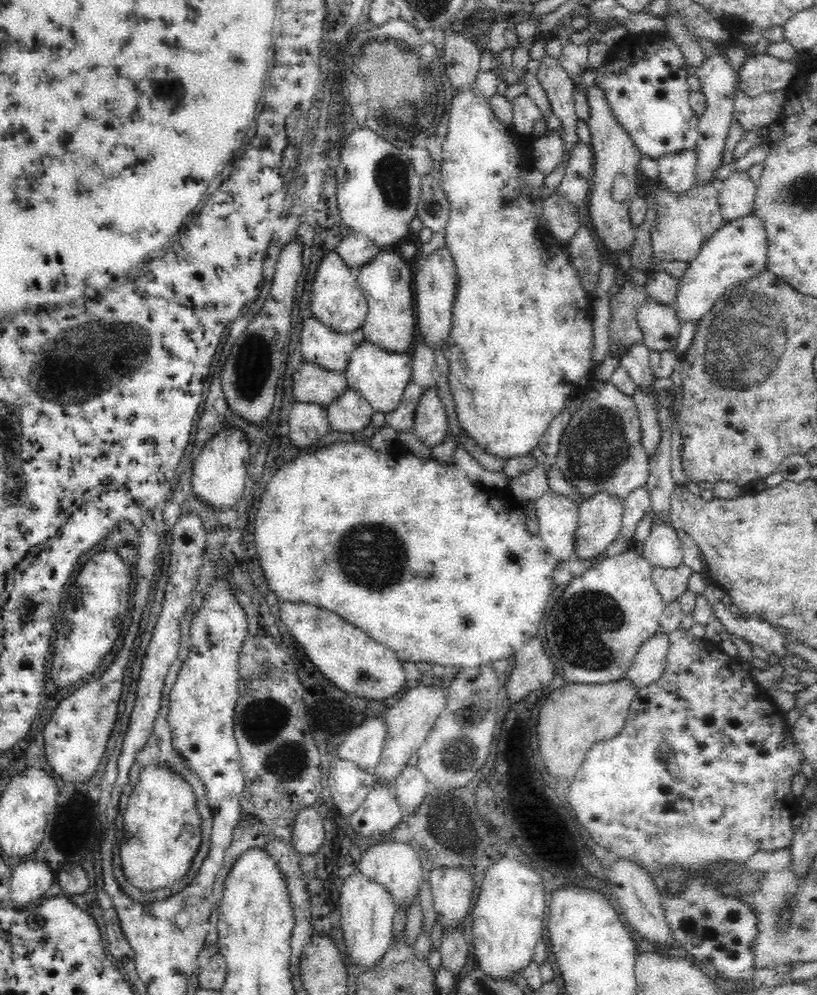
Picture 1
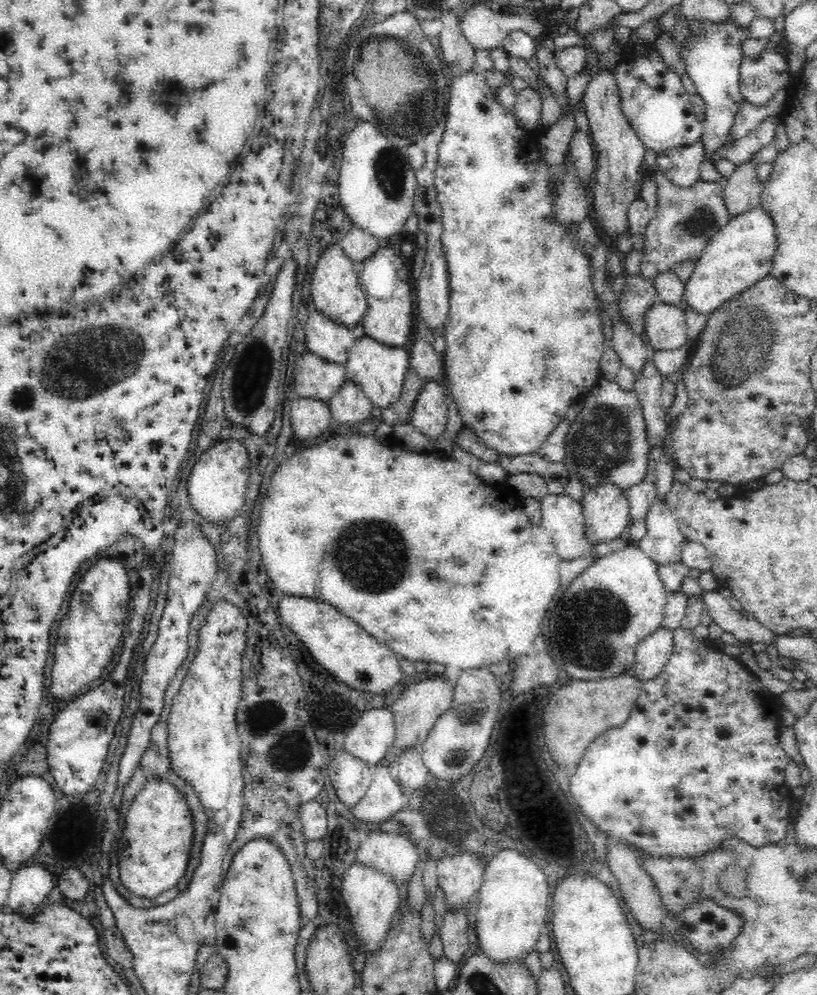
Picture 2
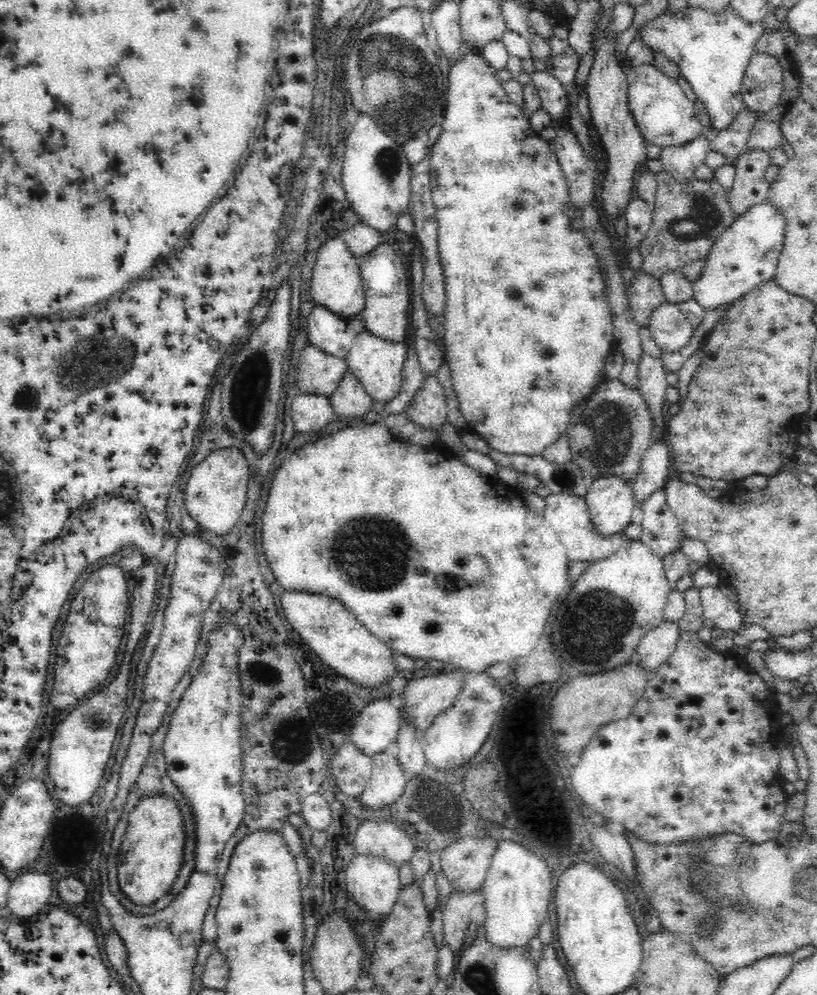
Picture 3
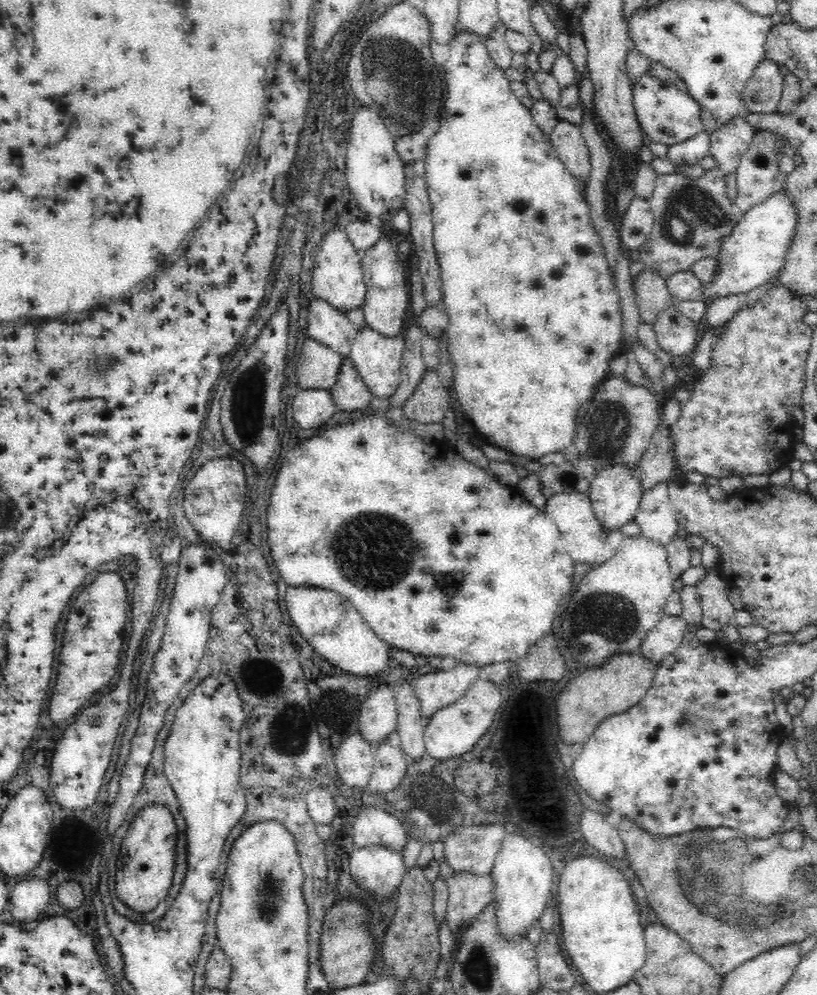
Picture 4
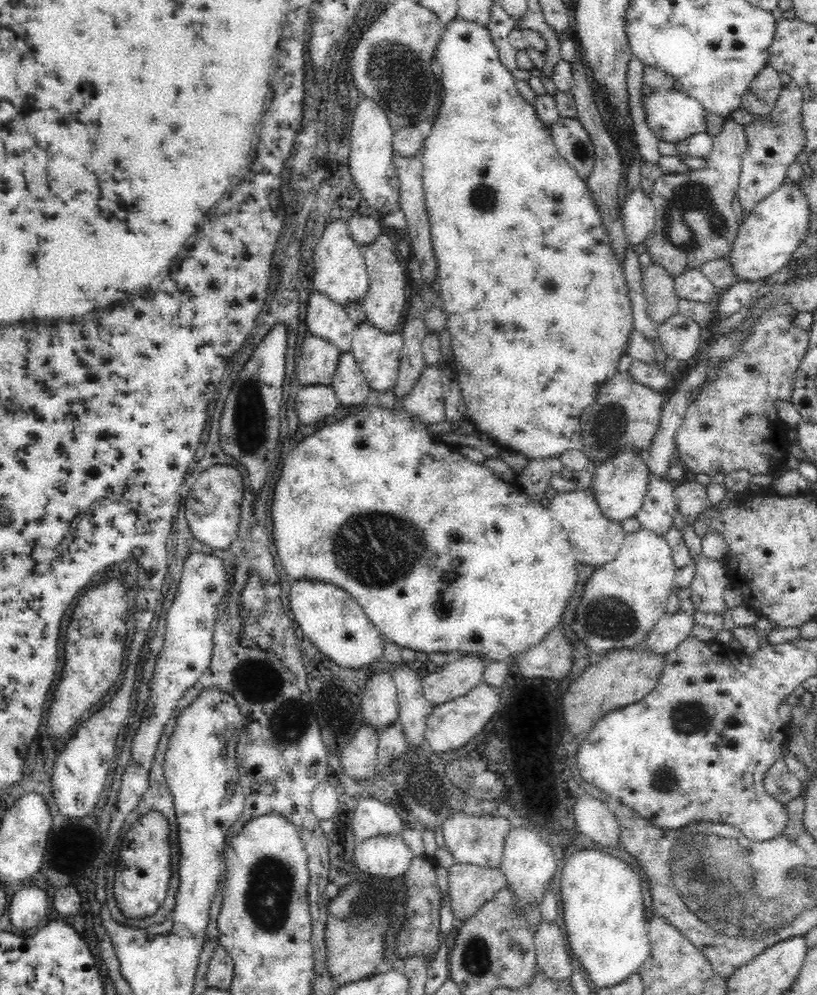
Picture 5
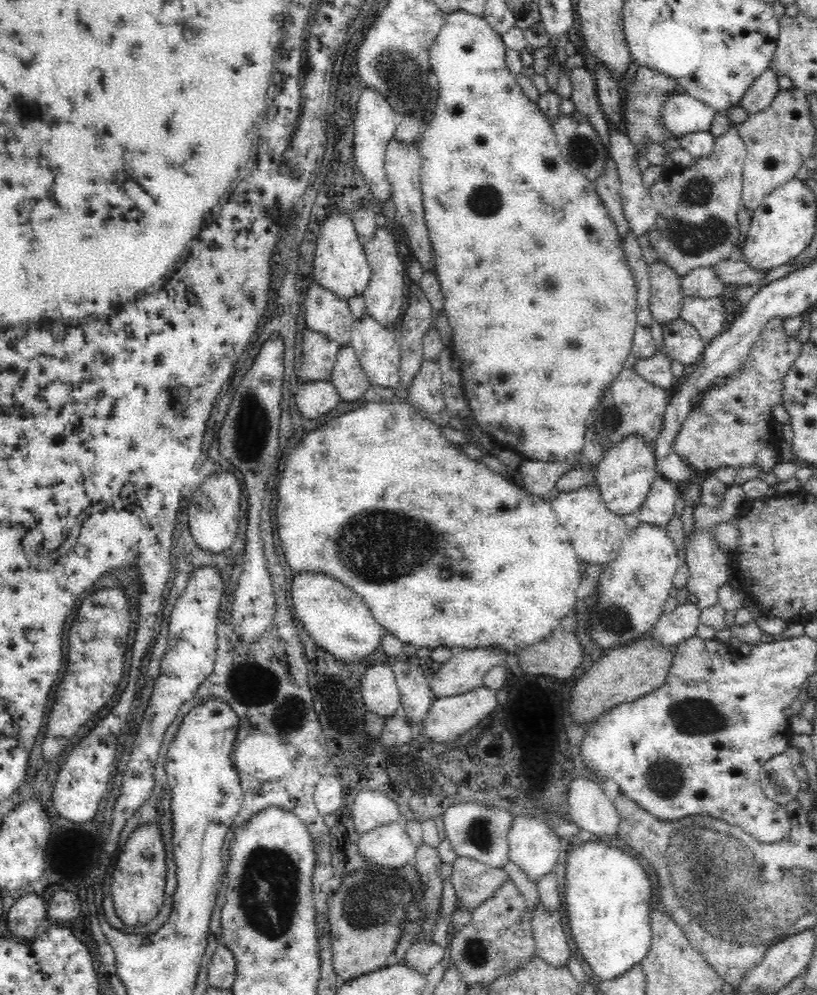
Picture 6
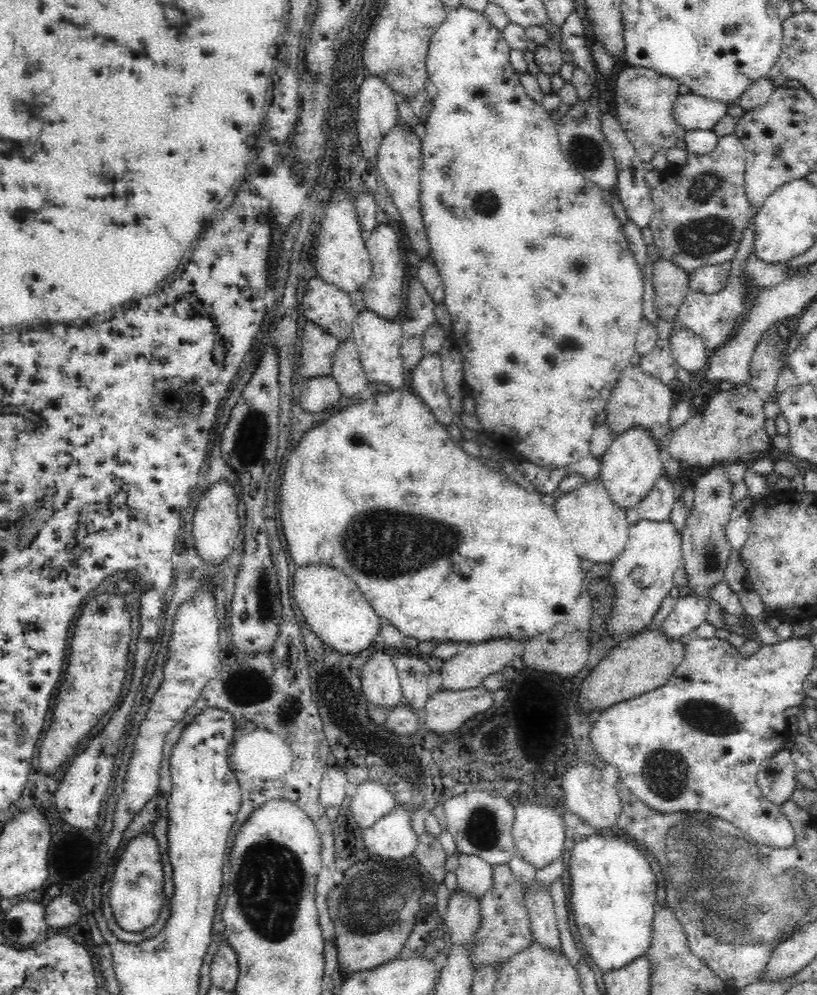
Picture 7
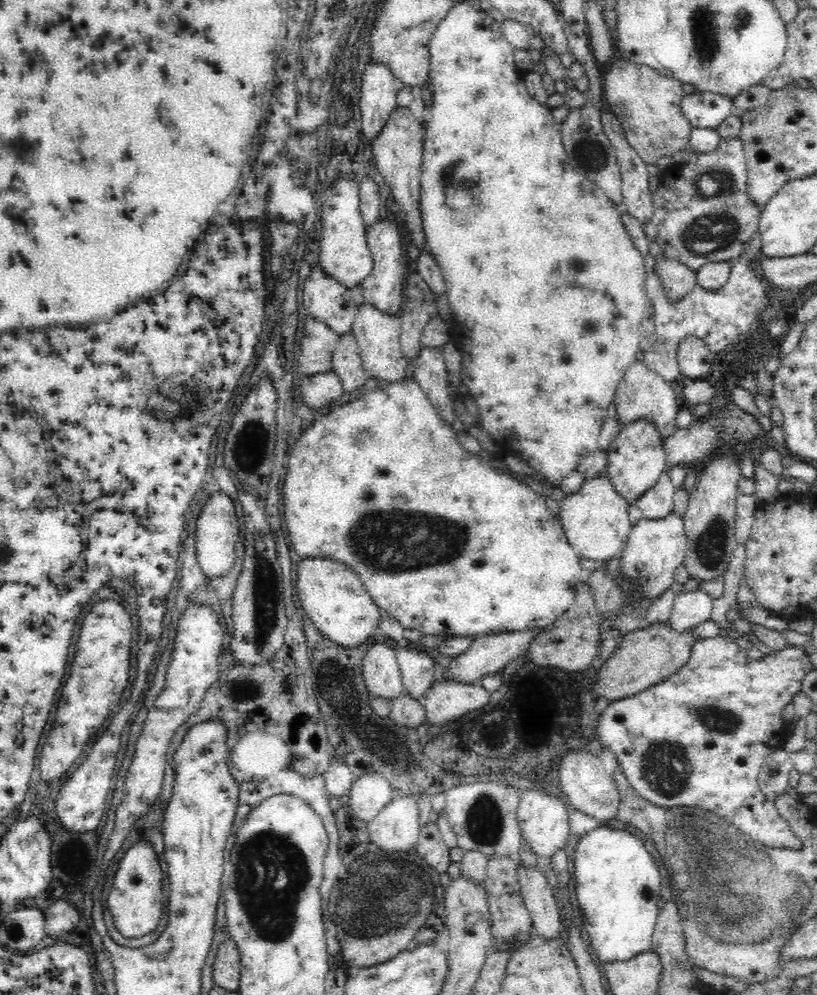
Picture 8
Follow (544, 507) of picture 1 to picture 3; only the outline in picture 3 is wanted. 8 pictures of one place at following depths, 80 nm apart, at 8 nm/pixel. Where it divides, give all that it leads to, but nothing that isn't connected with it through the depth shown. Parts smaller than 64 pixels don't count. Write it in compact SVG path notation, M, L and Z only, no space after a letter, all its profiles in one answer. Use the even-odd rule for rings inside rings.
M550 493L545 498L545 505L544 518L553 528L553 532L558 535L560 542L566 547L566 554L570 562L584 561L591 564L612 556L624 544L626 538L623 533L604 536L596 530L589 515L586 499L583 496L569 493Z

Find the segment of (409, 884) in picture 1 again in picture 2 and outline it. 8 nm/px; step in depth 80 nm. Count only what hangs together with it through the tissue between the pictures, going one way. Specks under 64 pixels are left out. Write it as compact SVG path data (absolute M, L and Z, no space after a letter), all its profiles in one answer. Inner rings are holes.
M372 828L371 830L366 830L365 833L364 837L366 838L360 841L355 860L365 864L366 867L380 869L382 873L390 875L396 885L402 884L404 881L410 881L416 862L420 858L416 848L414 848L414 844L402 834L390 833L382 829L374 830Z

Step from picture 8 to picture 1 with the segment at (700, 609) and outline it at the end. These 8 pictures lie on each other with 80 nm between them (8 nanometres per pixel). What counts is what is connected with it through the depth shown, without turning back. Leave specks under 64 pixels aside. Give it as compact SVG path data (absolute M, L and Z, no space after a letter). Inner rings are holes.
M658 631L638 648L632 666L625 672L637 689L656 682L667 665L669 633Z

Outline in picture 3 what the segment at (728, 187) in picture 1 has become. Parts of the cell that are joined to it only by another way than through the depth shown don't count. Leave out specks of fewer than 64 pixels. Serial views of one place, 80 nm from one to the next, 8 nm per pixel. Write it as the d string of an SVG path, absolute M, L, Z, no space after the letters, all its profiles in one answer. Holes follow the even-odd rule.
M752 148L732 164L735 167L735 181L727 197L734 212L741 215L769 197L771 182L765 177L766 170L772 165L769 151Z

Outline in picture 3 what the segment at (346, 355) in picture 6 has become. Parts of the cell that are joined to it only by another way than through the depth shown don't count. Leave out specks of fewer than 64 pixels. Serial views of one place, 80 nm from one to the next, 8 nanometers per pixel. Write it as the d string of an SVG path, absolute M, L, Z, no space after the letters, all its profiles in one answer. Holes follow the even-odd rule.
M346 370L336 391L329 397L336 416L360 416L370 411L373 399L358 378Z

